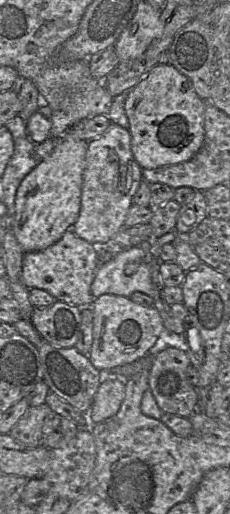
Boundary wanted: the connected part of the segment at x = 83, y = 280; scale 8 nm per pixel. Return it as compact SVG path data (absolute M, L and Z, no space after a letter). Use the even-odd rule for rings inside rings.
M73 225L66 230L61 239L46 249L24 253L22 282L28 289L45 290L57 301L78 307L94 302L91 284L100 264L93 244L78 237L72 229Z

